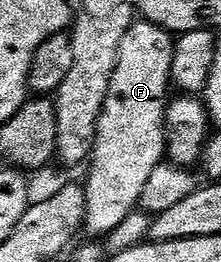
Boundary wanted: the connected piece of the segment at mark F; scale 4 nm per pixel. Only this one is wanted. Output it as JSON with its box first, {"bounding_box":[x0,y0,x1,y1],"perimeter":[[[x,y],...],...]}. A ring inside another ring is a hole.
{"bounding_box":[84,20,175,238],"perimeter":[[[144,20],[134,21],[130,30],[123,36],[123,42],[119,46],[118,64],[115,65],[114,75],[111,76],[110,91],[107,92],[106,102],[102,105],[102,114],[98,118],[97,126],[97,139],[94,140],[94,146],[92,150],[91,159],[89,162],[89,176],[85,180],[85,214],[84,214],[84,231],[90,237],[103,238],[108,236],[111,231],[119,226],[127,218],[127,216],[136,211],[136,208],[140,205],[142,194],[145,190],[145,186],[153,174],[153,170],[162,163],[162,160],[167,154],[167,139],[165,136],[165,107],[167,105],[167,99],[170,97],[169,90],[171,91],[171,79],[169,73],[171,72],[171,60],[173,59],[173,44],[175,38],[170,31],[165,30],[162,26],[156,26],[154,22],[147,22]]]}

